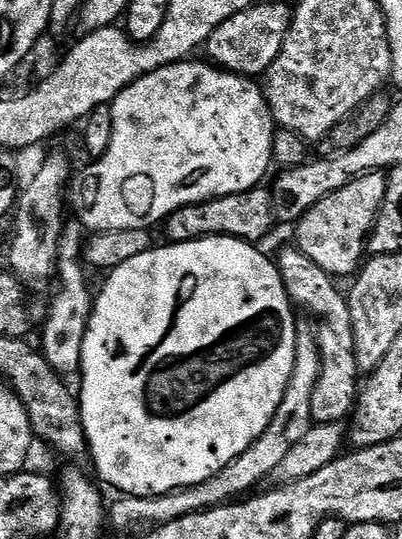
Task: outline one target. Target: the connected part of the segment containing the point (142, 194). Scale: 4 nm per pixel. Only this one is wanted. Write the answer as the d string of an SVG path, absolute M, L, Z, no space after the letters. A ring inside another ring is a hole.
M185 60L183 62L176 62L173 66L163 66L158 68L154 72L150 72L146 76L142 76L138 80L134 80L134 84L130 84L126 89L110 103L110 109L112 112L112 135L110 136L110 142L108 144L108 151L104 153L98 160L89 161L88 167L81 172L80 175L73 177L70 182L70 210L76 213L76 218L82 225L88 229L88 232L103 232L106 230L143 230L145 228L152 228L156 225L163 223L165 218L169 218L173 212L183 206L189 206L195 202L209 202L211 198L221 198L222 196L230 196L231 194L241 194L247 190L257 189L261 185L260 182L264 178L264 173L267 172L268 166L273 165L272 161L272 135L274 133L274 123L272 121L271 113L268 109L268 101L264 99L264 91L253 79L244 77L243 74L229 74L227 70L222 70L218 66L213 66L207 61L201 60L201 62L192 62L196 60Z

